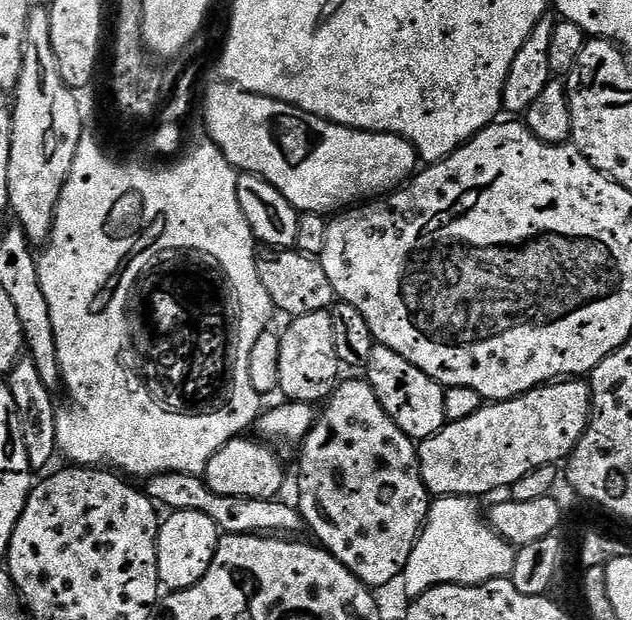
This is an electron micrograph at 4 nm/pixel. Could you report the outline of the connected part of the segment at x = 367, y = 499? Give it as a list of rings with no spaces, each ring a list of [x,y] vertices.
[[[359,378],[351,382],[339,381],[325,403],[326,411],[315,417],[314,427],[300,443],[302,455],[298,458],[296,505],[303,523],[315,534],[313,537],[322,549],[340,560],[340,564],[344,564],[344,568],[348,568],[348,572],[352,572],[363,584],[377,588],[401,579],[408,556],[412,556],[418,535],[426,525],[432,495],[422,482],[415,439],[407,436],[388,416],[388,412],[384,412],[369,381]]]

